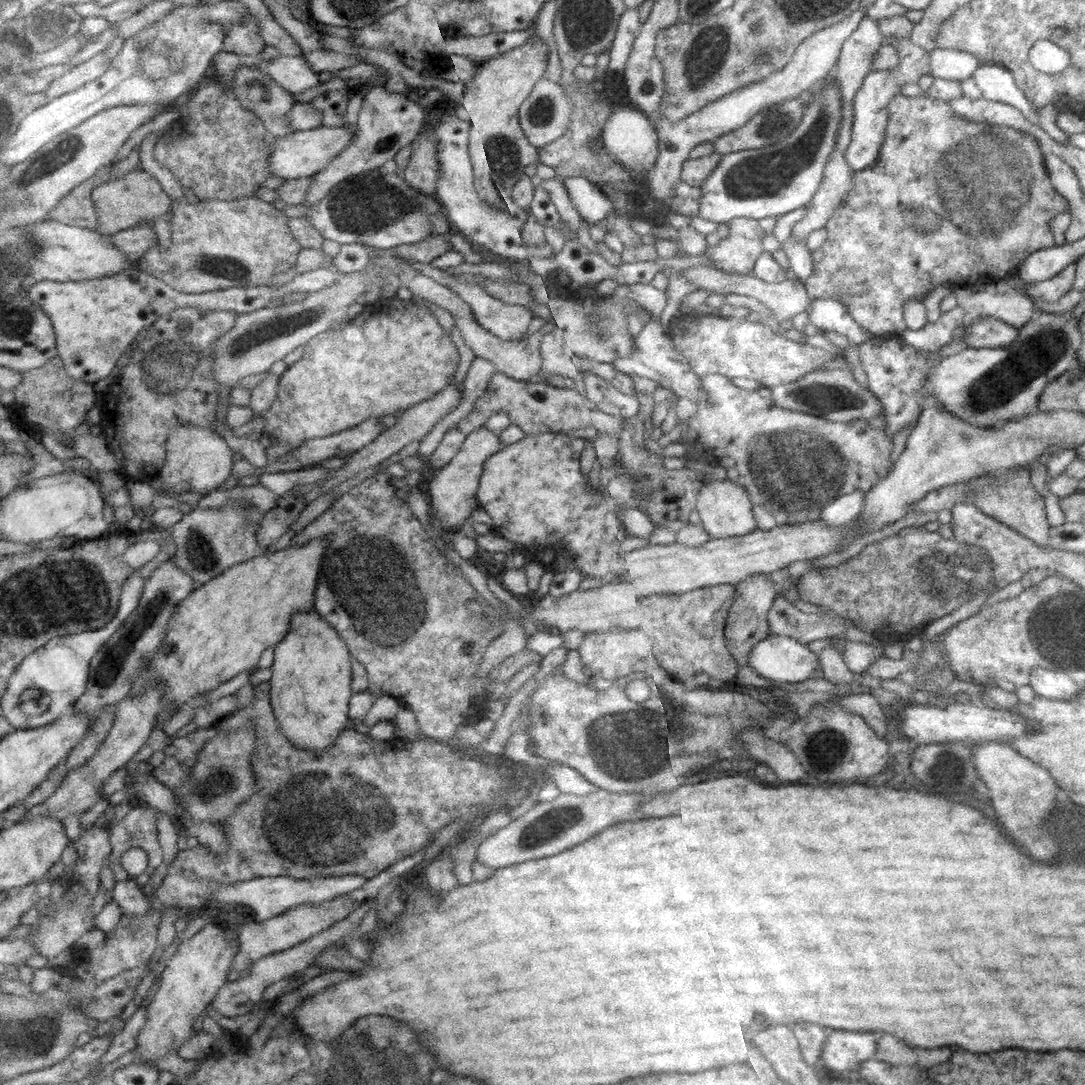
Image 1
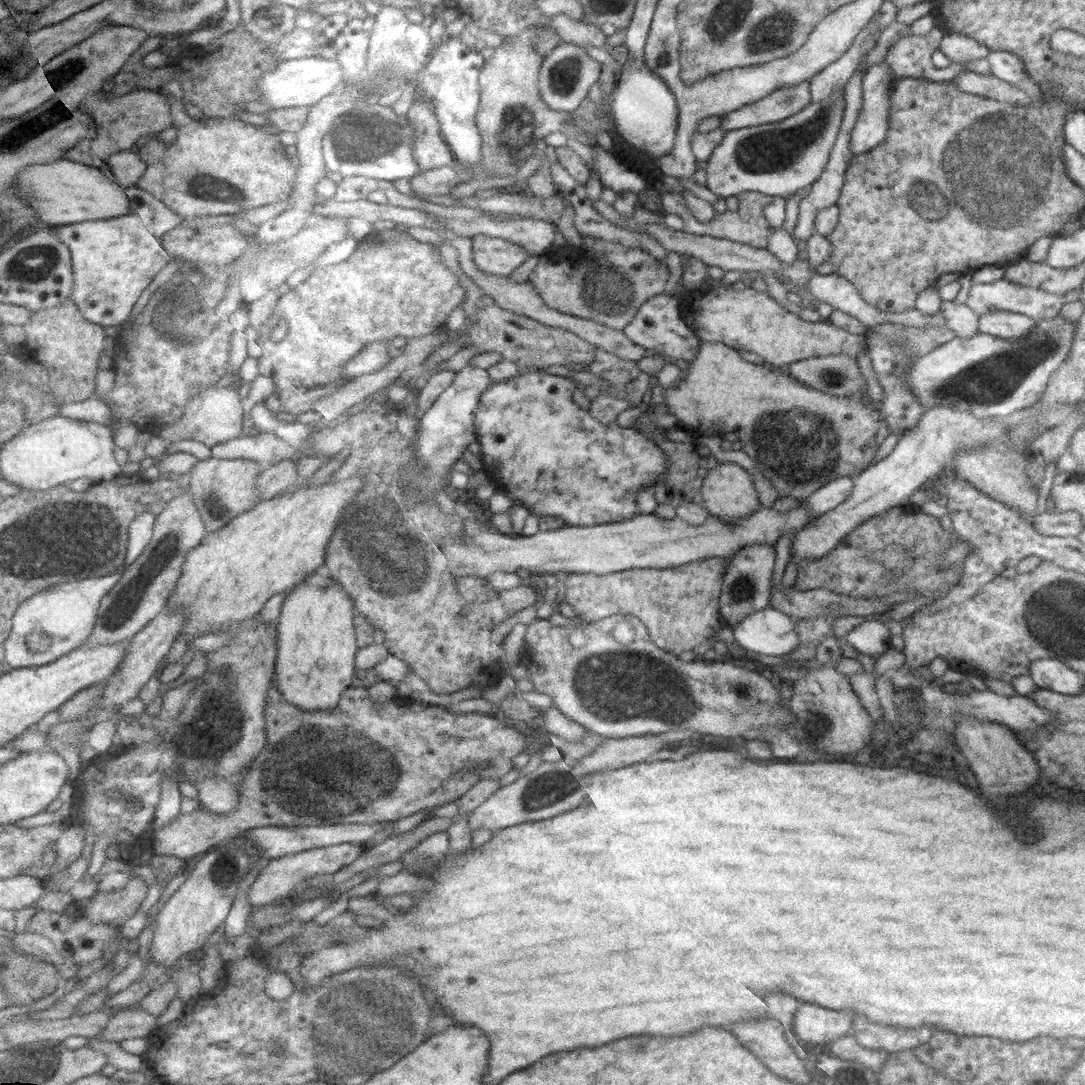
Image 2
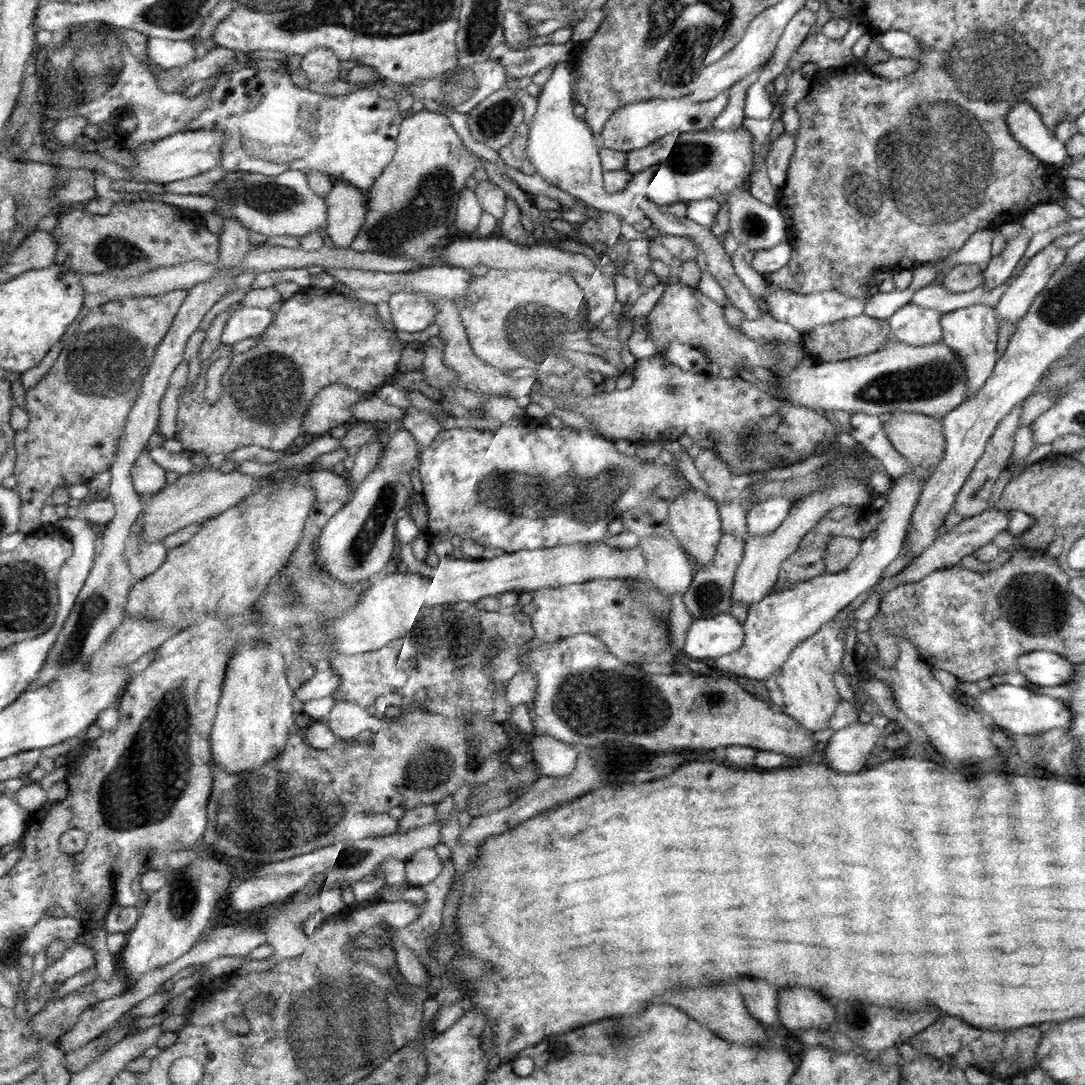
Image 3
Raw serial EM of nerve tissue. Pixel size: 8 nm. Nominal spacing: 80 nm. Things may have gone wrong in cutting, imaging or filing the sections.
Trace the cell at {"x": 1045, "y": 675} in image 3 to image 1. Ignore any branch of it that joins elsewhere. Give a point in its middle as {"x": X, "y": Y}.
{"x": 1054, "y": 685}

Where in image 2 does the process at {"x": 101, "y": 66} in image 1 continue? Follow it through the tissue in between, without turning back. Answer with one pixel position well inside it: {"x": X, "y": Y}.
{"x": 65, "y": 8}

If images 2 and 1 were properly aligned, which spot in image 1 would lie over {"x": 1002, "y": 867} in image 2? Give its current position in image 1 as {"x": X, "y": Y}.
{"x": 1017, "y": 881}

